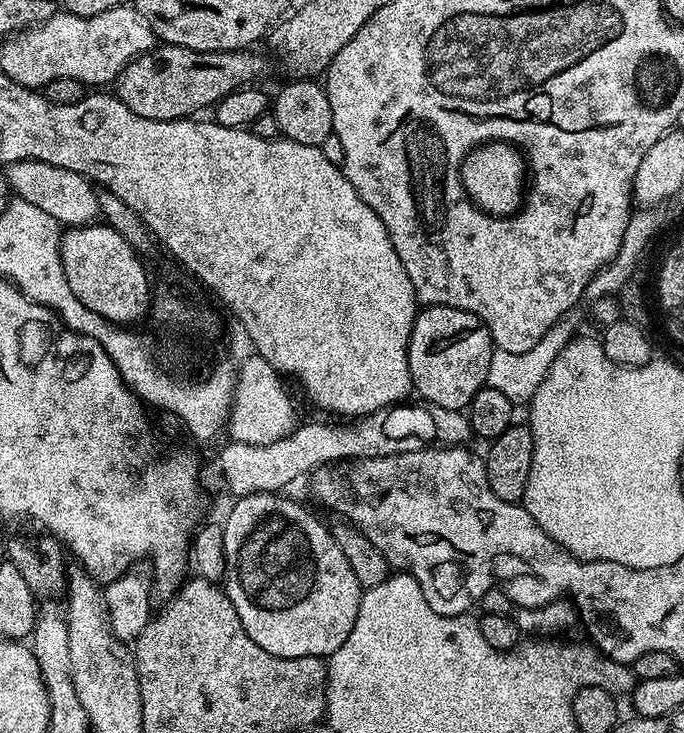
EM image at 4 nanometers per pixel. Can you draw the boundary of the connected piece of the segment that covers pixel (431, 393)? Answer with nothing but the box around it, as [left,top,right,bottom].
[408,304,493,413]

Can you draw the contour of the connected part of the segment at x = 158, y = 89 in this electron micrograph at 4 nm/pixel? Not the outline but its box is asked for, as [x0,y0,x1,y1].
[114,43,268,120]

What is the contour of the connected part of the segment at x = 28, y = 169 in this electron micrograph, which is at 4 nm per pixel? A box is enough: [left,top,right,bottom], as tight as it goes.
[6,160,100,226]

